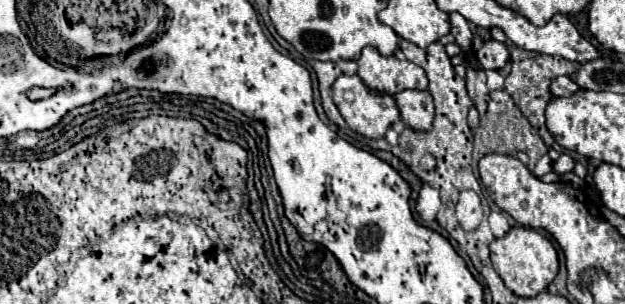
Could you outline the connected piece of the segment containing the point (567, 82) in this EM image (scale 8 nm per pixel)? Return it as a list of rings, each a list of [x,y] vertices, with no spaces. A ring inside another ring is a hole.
[[[556,77],[550,83],[550,91],[554,97],[570,97],[574,91],[578,91],[580,87],[570,79],[570,77]]]

